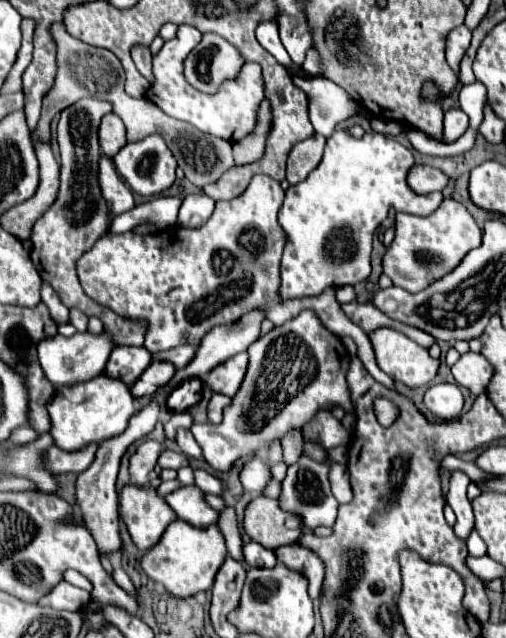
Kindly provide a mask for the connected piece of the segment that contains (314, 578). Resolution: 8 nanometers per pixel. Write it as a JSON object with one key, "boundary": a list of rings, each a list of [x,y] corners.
{"boundary":[[[298,543],[278,547],[278,549],[274,549],[274,555],[276,555],[278,563],[284,563],[288,569],[300,571],[308,579],[310,599],[318,599],[320,587],[324,581],[324,565],[318,559],[318,555],[314,555],[310,549],[298,545]]]}

